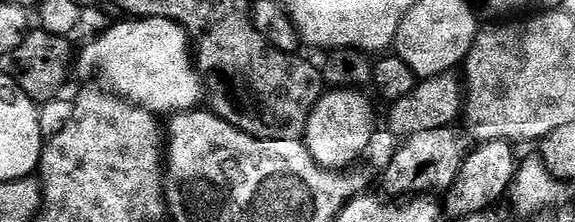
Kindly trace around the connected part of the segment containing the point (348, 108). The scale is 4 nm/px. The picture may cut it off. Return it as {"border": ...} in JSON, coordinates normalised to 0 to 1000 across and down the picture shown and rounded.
{"border":[[[612,392],[579,396],[558,428],[543,486],[525,631],[558,761],[603,766],[638,680],[647,635],[647,473],[626,419]]]}

